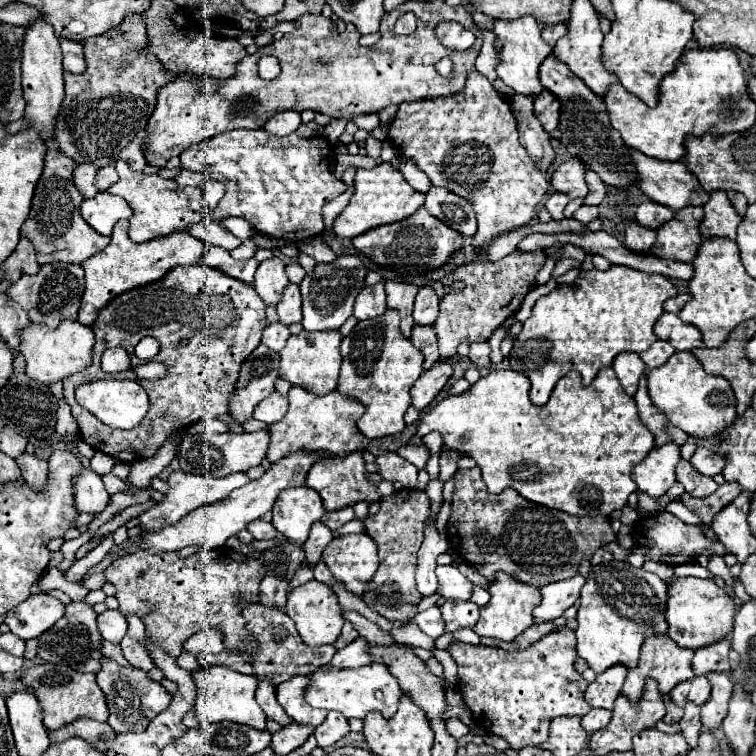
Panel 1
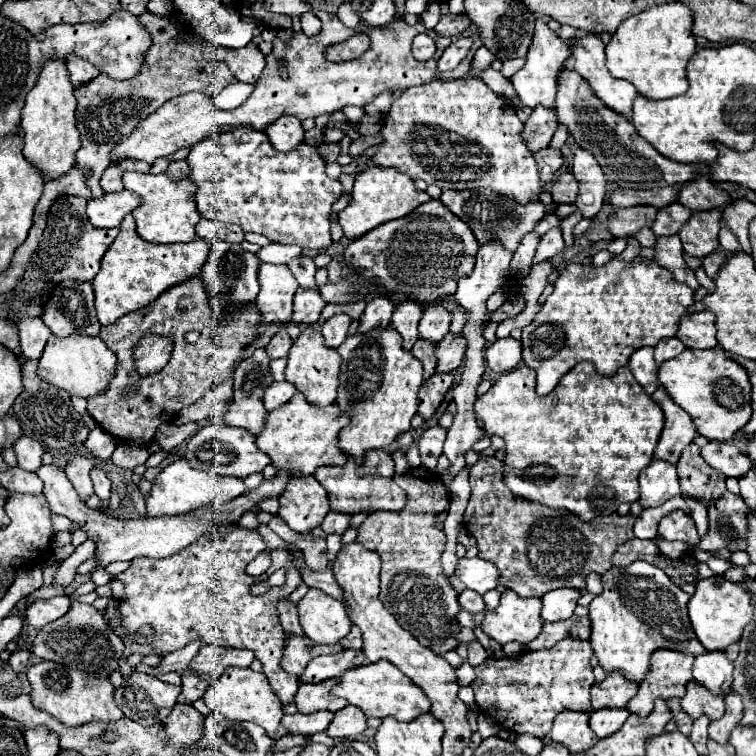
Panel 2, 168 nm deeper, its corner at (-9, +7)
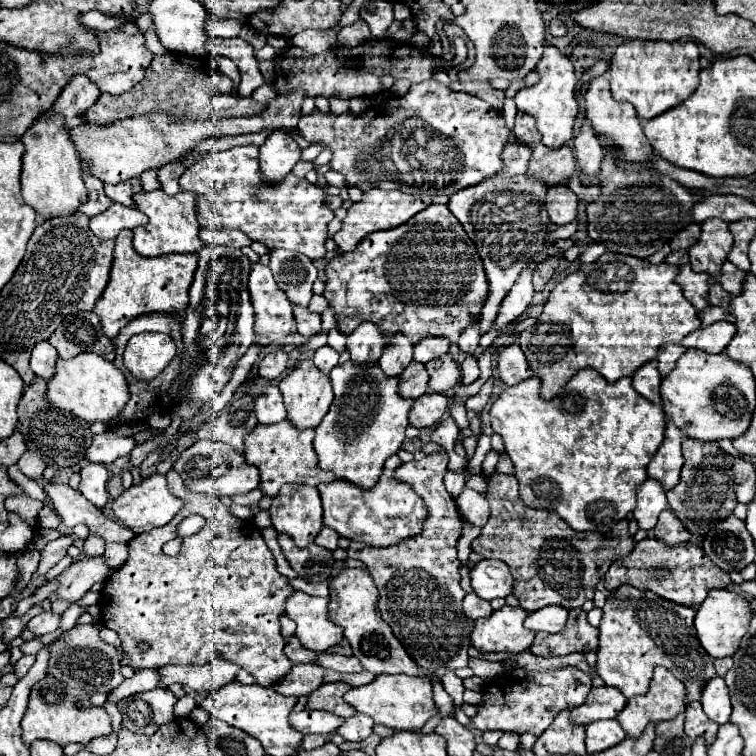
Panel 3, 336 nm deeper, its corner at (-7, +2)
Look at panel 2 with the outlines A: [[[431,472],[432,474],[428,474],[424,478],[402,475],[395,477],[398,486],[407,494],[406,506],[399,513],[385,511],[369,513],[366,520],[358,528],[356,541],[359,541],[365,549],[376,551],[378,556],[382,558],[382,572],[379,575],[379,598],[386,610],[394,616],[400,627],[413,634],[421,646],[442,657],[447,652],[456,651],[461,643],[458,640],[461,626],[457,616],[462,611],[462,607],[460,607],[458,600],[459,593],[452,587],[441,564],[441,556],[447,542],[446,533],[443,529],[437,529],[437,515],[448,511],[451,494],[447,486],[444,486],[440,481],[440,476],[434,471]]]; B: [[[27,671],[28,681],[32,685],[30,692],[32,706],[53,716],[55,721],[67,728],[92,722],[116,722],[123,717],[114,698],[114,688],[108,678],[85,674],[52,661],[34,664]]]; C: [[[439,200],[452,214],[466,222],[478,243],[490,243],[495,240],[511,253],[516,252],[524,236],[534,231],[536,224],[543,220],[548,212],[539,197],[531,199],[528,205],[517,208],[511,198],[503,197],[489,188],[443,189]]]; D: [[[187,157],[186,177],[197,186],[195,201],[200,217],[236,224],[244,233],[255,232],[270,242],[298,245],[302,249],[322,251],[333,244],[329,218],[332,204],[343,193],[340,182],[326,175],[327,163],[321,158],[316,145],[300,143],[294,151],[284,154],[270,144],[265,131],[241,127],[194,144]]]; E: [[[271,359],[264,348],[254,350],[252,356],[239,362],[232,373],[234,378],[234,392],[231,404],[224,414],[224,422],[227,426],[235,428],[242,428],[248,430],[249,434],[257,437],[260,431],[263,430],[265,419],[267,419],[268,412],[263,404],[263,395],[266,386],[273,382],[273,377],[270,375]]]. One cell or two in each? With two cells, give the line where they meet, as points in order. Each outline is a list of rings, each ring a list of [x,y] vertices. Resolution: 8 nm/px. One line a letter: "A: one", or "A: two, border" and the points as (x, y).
A: one
B: one
C: one
D: one
E: one

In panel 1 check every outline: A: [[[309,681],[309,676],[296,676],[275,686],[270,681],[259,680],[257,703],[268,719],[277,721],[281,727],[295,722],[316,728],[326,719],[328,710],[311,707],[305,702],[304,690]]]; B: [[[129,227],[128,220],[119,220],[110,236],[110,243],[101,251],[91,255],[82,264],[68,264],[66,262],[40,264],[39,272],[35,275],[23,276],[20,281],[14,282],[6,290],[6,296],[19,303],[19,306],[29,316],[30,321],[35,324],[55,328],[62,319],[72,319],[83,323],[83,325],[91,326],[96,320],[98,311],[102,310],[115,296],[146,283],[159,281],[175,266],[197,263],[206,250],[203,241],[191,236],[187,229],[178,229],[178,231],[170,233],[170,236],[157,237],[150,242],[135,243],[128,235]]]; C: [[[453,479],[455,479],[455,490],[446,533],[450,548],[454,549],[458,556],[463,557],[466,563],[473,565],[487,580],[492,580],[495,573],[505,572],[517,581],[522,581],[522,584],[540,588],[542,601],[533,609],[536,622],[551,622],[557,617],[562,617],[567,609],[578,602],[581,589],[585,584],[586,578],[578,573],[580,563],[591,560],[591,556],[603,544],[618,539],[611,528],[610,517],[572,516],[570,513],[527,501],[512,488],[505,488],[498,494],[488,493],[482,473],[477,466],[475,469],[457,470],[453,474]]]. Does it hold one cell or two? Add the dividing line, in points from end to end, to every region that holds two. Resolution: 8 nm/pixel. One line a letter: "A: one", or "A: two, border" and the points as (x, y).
A: two, border (276, 686), (274, 688), (276, 701), (292, 721)
B: two, border (82, 264), (84, 288), (76, 319)
C: two, border (577, 573), (566, 579), (553, 581), (539, 587)

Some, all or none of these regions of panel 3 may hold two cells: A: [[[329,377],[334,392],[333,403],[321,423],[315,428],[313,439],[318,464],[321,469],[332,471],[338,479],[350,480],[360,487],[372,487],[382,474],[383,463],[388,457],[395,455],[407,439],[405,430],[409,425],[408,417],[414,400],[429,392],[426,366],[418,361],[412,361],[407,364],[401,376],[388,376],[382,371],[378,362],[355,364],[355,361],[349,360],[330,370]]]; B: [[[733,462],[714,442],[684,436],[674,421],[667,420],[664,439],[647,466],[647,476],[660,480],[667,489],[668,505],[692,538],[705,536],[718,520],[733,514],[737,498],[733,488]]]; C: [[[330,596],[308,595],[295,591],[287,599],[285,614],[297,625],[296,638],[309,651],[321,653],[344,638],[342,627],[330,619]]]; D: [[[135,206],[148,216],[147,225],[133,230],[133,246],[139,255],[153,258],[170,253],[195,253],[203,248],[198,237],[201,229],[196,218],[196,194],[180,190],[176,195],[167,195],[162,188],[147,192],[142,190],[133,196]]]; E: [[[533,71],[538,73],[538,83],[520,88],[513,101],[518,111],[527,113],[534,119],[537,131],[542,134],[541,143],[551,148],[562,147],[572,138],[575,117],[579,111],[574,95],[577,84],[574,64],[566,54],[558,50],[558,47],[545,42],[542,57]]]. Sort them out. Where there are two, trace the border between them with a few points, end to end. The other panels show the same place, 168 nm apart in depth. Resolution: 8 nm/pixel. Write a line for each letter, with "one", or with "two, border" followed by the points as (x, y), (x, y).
A: two, border (401, 376), (400, 393), (404, 397), (414, 399)
B: two, border (685, 436), (680, 444), (683, 462), (678, 482), (667, 490)
C: one
D: one
E: one

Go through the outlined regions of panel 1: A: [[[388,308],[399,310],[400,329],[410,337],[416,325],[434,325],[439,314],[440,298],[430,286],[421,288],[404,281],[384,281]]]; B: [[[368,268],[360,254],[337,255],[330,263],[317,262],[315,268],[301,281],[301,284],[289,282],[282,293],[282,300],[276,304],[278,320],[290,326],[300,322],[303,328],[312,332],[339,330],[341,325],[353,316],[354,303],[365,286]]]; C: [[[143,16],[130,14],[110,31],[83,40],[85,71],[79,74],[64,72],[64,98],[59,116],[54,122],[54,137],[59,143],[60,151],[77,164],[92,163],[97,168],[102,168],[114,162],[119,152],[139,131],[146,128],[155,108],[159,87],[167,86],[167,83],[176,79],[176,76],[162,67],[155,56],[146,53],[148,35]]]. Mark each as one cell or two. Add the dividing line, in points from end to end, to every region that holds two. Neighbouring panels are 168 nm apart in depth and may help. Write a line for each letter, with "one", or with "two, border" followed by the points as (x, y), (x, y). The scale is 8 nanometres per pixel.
A: two, border (420, 288), (416, 292), (413, 301), (411, 315), (414, 323)
B: two, border (300, 284), (301, 303), (300, 322)
C: one

